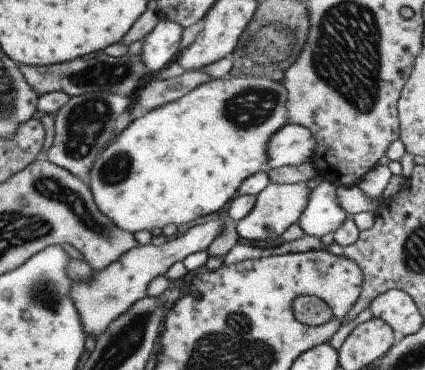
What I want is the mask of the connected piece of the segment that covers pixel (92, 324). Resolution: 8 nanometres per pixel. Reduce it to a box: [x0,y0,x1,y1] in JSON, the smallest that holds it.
[68,218,222,339]

